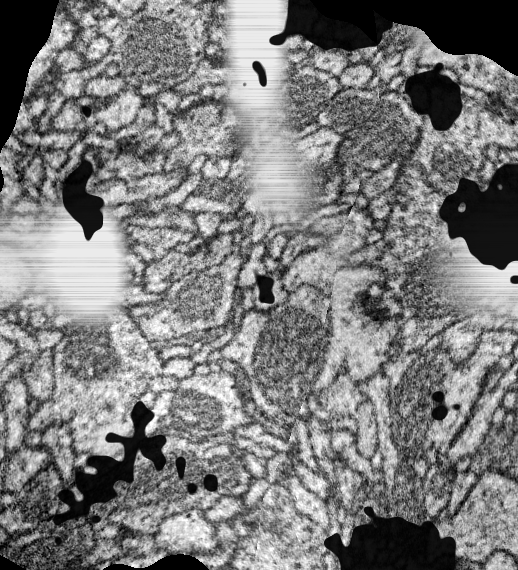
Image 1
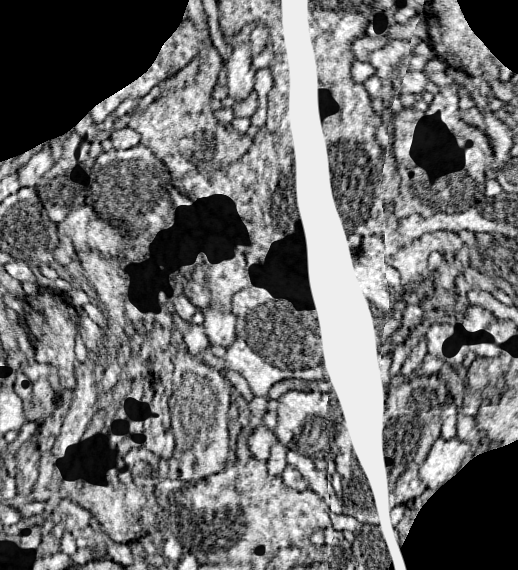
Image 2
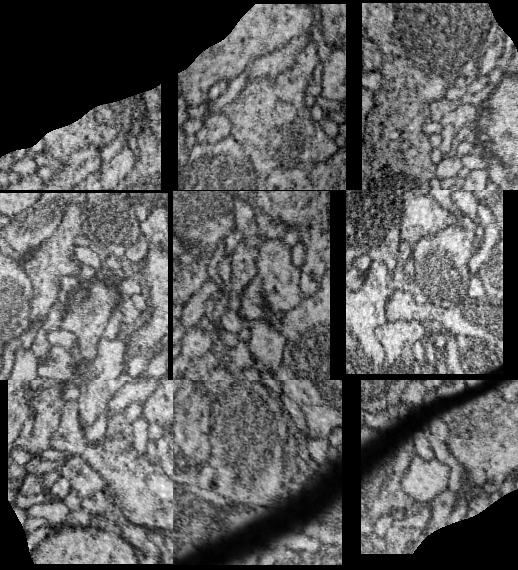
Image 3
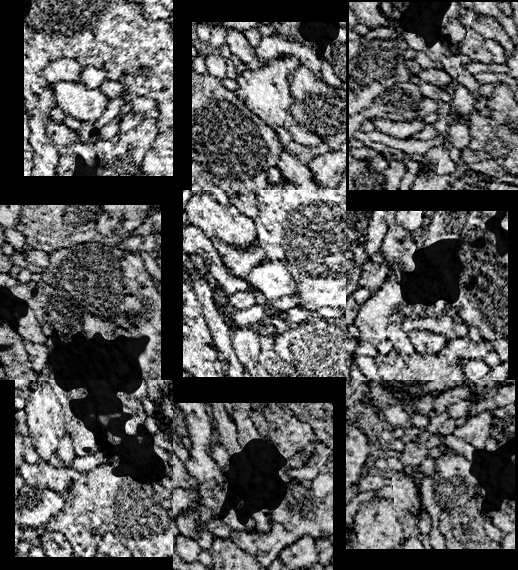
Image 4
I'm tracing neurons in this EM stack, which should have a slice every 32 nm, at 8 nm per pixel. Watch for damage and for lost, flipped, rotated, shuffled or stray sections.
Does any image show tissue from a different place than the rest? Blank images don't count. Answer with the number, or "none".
none

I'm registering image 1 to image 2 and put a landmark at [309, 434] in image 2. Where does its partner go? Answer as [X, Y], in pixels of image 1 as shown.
[194, 405]

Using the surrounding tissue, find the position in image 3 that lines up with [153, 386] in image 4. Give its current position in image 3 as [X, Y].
[104, 275]

